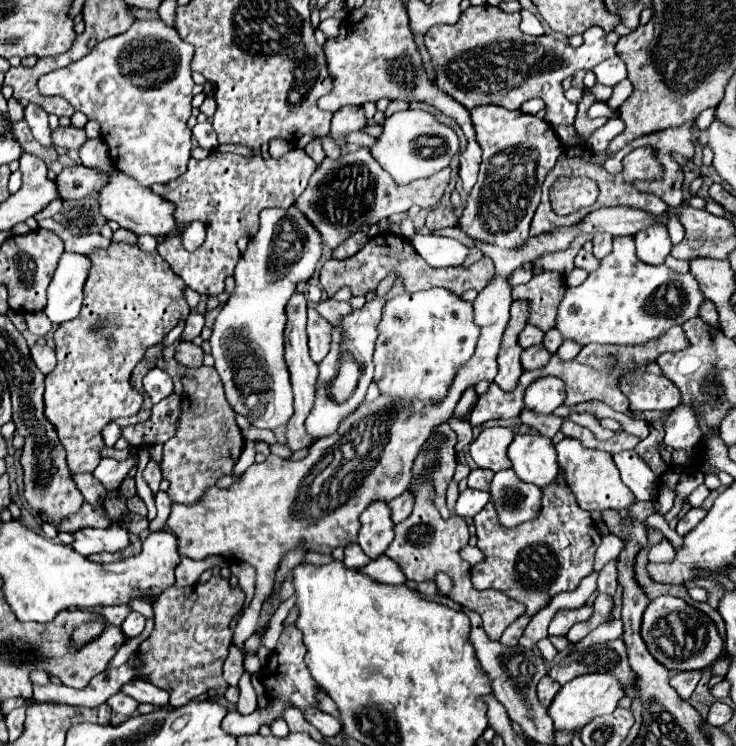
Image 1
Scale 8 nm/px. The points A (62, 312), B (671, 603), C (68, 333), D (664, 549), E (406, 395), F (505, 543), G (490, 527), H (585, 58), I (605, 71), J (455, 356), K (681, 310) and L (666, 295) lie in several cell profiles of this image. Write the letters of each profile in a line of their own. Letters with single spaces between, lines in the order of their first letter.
A
B
C
D
E J
F G
H
I
K L

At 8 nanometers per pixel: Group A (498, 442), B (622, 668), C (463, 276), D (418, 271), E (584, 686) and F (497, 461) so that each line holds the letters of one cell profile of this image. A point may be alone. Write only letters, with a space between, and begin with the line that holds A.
A F
B
C D
E

